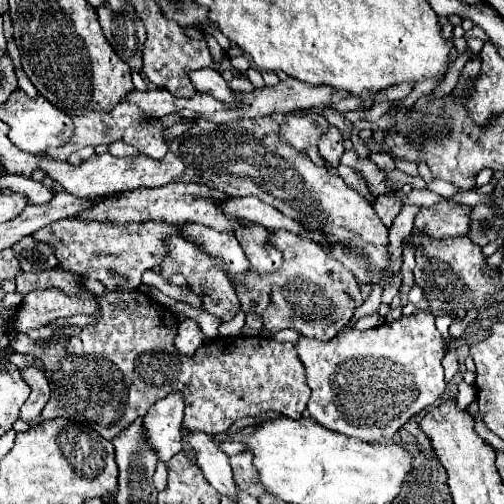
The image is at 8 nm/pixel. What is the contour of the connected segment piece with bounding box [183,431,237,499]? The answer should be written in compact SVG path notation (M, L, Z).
M187 431L183 433L187 439L187 445L193 449L197 463L201 465L201 471L205 479L221 493L229 495L231 499L237 499L237 487L233 481L233 471L229 465L229 457L213 443L213 437L207 433Z

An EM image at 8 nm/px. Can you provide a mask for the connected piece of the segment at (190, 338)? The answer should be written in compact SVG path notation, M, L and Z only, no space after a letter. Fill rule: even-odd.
M185 319L183 323L179 323L179 329L177 329L177 337L175 337L175 349L181 353L181 355L195 355L195 351L203 345L203 333L201 329L195 325L195 321L191 319Z

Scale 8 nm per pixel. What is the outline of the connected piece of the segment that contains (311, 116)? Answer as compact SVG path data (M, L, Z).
M307 113L307 115L285 115L285 121L279 125L279 139L293 147L299 153L305 153L309 147L317 145L321 135L329 129L329 121L323 113Z

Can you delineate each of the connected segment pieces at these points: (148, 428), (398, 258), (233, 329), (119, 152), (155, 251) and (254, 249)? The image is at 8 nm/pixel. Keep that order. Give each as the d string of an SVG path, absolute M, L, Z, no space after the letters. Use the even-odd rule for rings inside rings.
M179 391L159 399L143 417L147 439L159 455L159 461L169 461L177 455L181 445L181 423L183 423L185 397Z
M405 205L399 215L393 220L393 225L389 229L389 253L391 253L391 273L397 273L402 267L402 241L411 235L413 229L413 217L419 213L419 205Z
M239 311L229 323L221 325L221 337L235 337L245 325L245 311Z
M111 143L109 153L115 157L137 157L139 155L139 151L135 151L131 145L125 145L125 143Z
M61 219L43 229L35 231L33 237L55 249L55 257L63 269L77 273L79 277L99 279L109 291L133 291L139 287L139 277L143 271L157 267L163 257L163 239L175 235L173 225L103 225L103 223L85 223L75 219Z
M251 225L247 229L239 229L235 235L239 237L239 243L243 245L243 251L247 253L247 259L251 261L251 267L259 275L269 275L279 271L283 263L283 255L277 247L269 245L269 237L273 231L263 229L261 225Z

